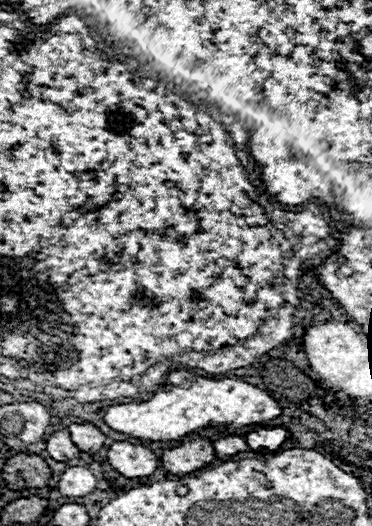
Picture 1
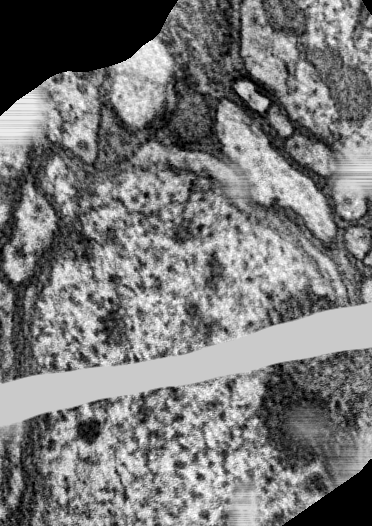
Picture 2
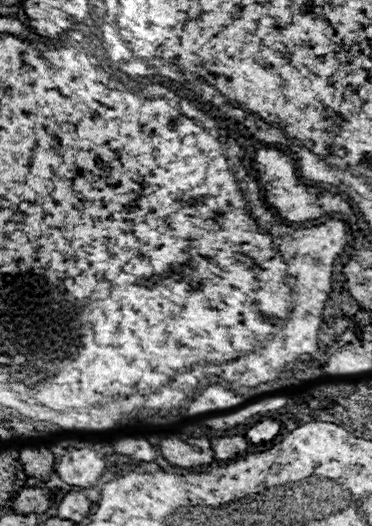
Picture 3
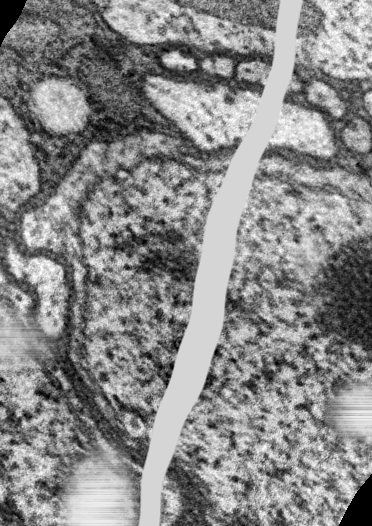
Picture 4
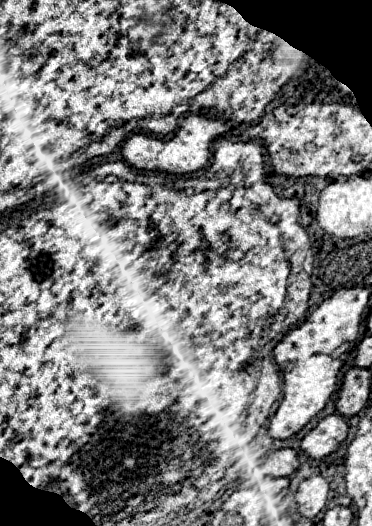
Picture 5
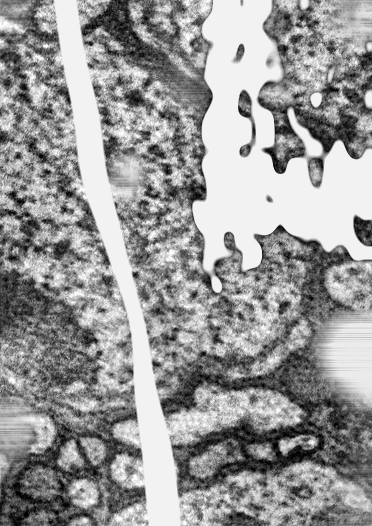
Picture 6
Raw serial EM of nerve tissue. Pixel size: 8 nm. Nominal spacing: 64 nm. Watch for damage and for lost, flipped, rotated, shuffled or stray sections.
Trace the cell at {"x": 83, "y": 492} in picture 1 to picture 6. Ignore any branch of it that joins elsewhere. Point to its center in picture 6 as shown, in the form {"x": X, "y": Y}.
{"x": 83, "y": 493}

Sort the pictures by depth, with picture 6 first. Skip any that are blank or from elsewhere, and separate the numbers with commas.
6, 2, 1, 5, 4, 3

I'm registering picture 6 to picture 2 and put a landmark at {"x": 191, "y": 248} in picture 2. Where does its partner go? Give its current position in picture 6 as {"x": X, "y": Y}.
{"x": 199, "y": 304}

